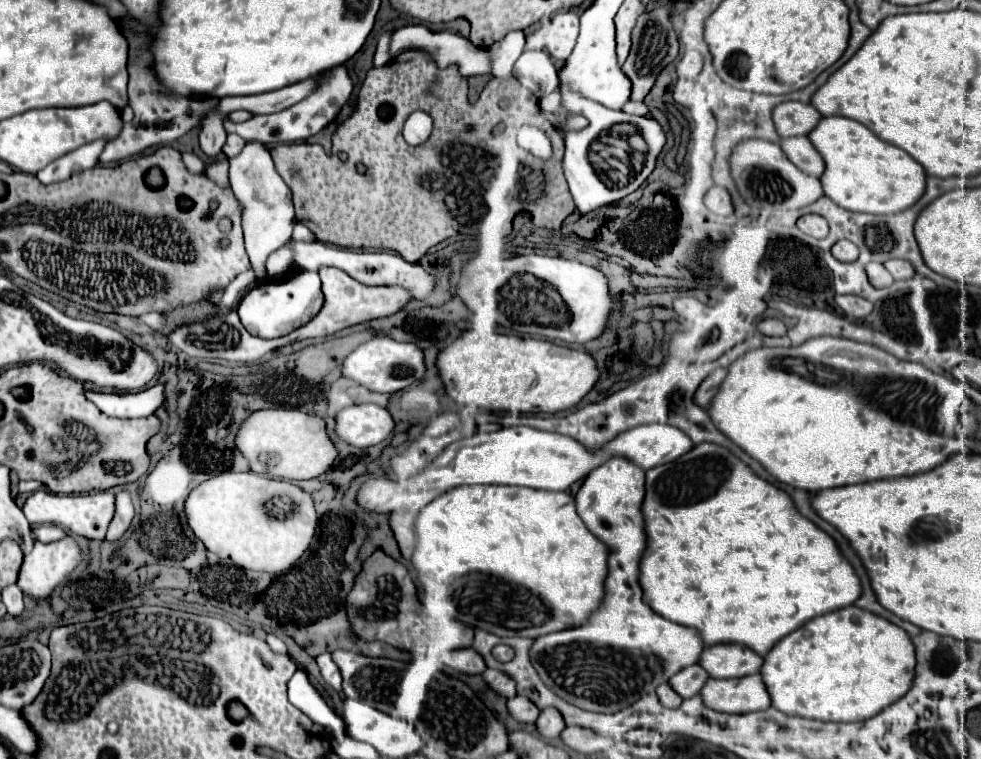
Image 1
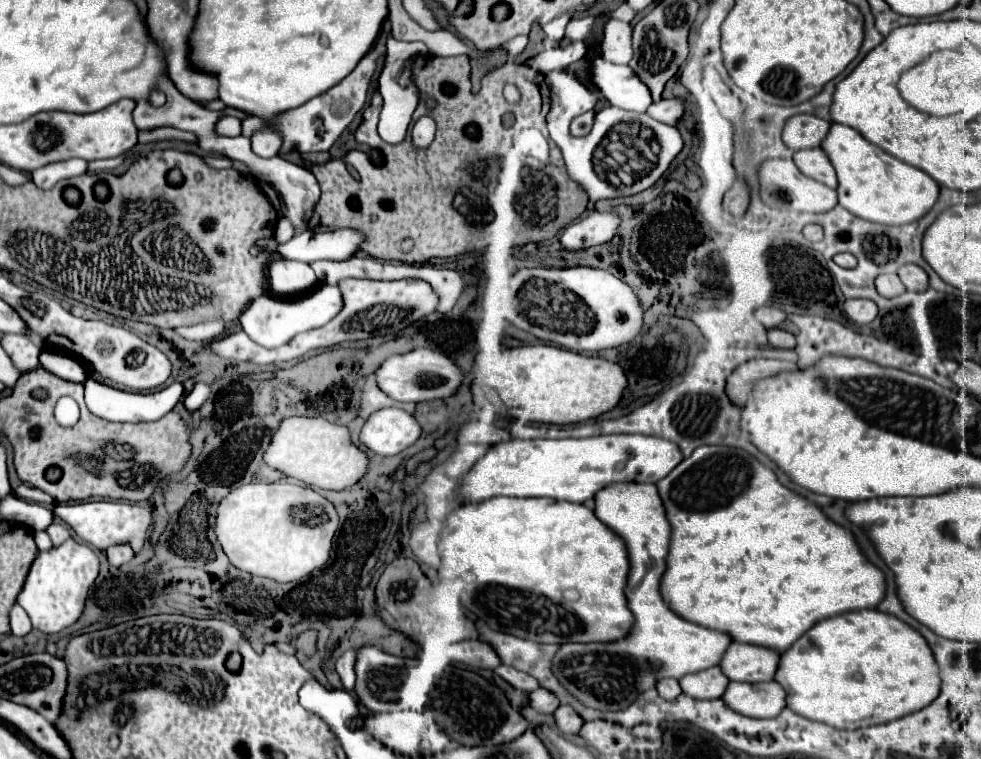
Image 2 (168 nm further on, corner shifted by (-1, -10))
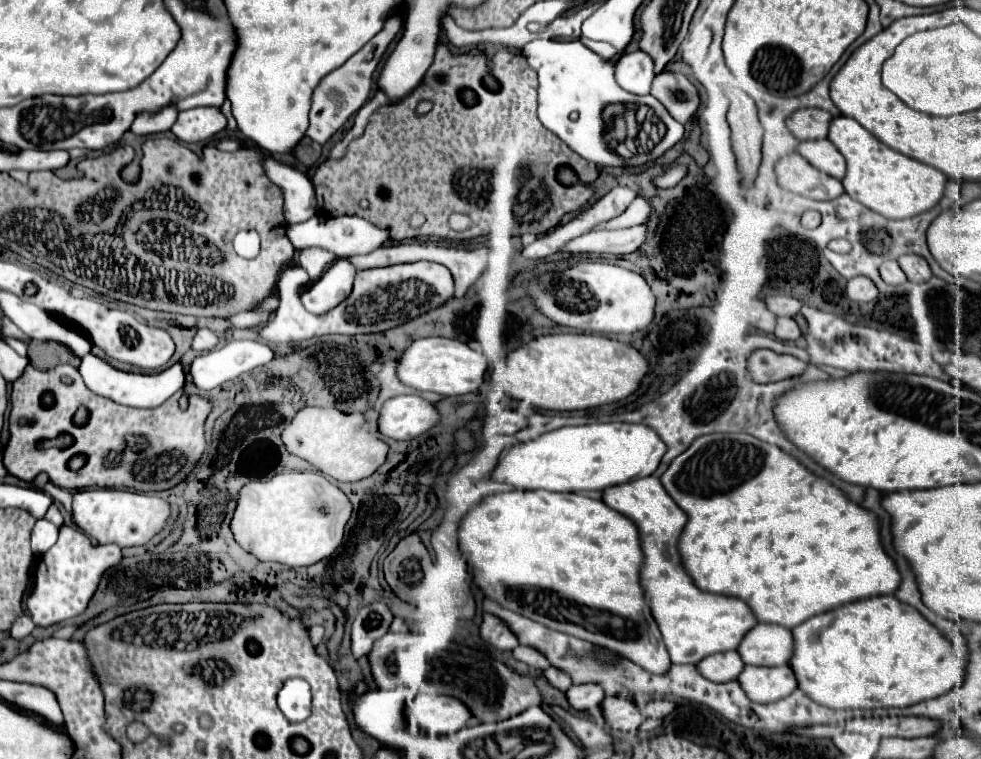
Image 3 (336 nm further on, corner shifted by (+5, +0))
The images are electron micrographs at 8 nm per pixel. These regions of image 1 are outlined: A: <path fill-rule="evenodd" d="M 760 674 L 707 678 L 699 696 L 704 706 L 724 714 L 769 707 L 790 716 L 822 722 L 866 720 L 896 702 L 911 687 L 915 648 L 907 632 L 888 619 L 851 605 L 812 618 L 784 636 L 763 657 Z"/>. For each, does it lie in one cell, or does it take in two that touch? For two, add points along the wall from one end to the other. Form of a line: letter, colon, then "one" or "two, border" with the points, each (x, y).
A: two, border (760, 674), (769, 696), (770, 706)

